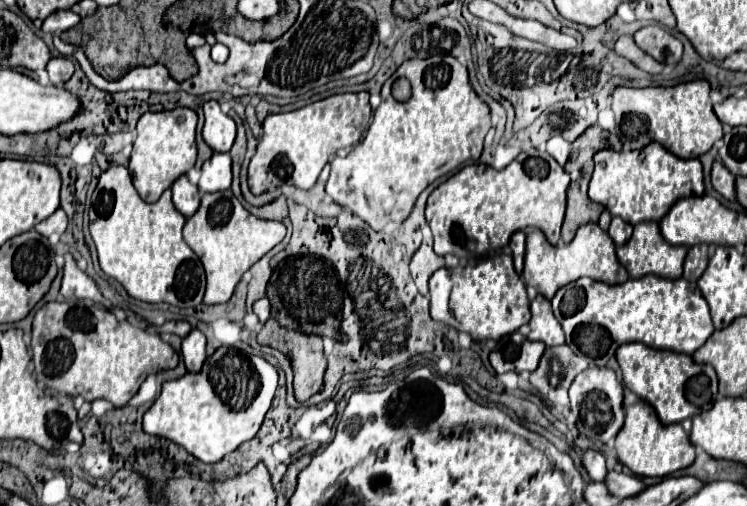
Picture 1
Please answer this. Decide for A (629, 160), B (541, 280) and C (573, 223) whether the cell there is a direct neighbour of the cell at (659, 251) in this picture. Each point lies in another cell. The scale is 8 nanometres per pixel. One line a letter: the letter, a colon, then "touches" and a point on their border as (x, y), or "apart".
A: touches (646, 220)
B: touches (621, 263)
C: apart

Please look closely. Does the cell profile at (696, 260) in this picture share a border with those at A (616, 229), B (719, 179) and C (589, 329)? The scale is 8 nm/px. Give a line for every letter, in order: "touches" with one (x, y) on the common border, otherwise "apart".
A: apart
B: apart
C: touches (688, 280)

